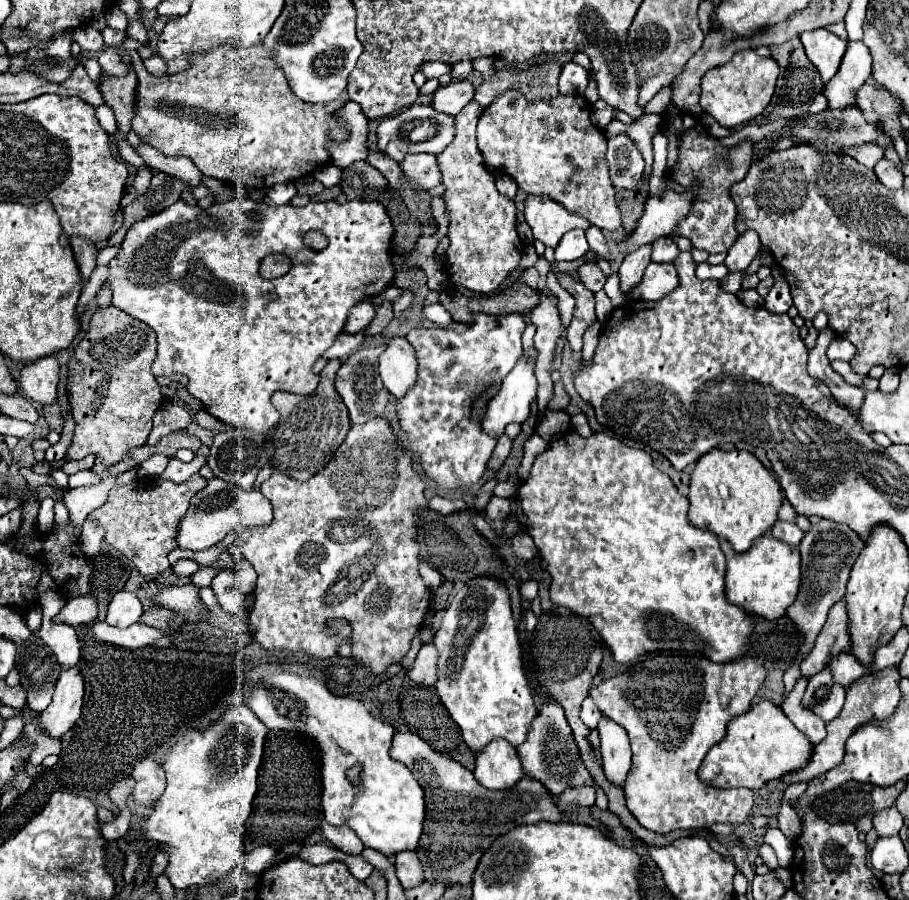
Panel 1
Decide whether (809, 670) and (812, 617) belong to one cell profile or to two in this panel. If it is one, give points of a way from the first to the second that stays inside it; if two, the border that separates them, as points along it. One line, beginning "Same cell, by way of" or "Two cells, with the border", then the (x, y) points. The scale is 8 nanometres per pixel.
Two cells, with the border (802, 676), (799, 669), (800, 662), (807, 658), (810, 650), (812, 650), (820, 630), (822, 630), (826, 623), (830, 608), (844, 599)

